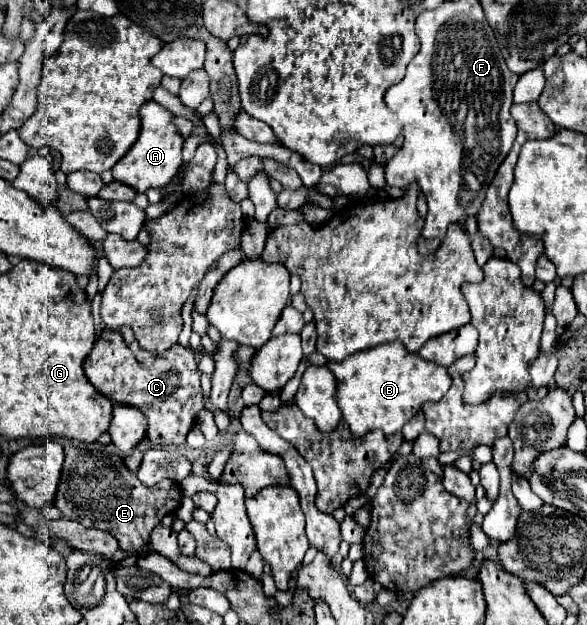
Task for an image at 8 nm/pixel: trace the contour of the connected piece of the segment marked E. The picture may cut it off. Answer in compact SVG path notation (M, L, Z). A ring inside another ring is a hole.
M66 446L64 450L66 450L66 460L64 460L62 480L58 486L54 506L64 514L64 518L76 520L86 528L108 530L122 546L122 552L140 554L142 548L148 544L148 536L154 530L154 526L160 524L160 520L166 514L172 514L178 510L180 500L182 500L182 490L180 490L178 482L164 480L152 488L146 488L144 484L140 484L138 476L126 468L126 464L120 456L96 456L84 448L76 448L76 446Z

